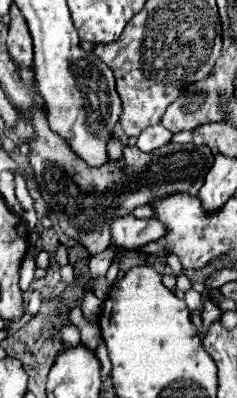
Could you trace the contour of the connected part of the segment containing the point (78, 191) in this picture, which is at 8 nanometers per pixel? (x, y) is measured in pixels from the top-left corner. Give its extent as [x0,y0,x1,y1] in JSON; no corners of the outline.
[29,114,213,256]

